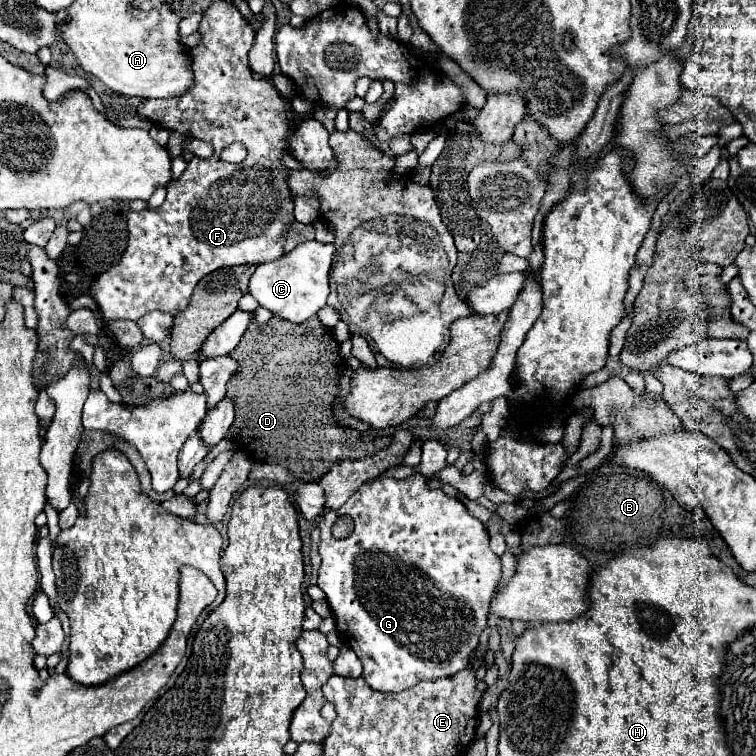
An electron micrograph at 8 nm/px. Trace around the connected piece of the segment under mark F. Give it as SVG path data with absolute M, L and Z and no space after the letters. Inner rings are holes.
M213 3L205 13L199 31L203 39L195 47L195 87L181 97L143 99L139 103L139 113L155 121L155 125L161 129L211 143L215 153L209 159L201 159L195 155L187 163L183 175L171 181L171 185L167 185L167 199L161 207L129 213L127 247L119 263L99 275L93 285L93 297L105 321L137 321L153 309L175 317L187 307L195 285L205 275L223 267L257 267L281 259L285 255L285 237L291 223L295 221L295 201L287 183L289 169L283 163L283 155L289 153L287 143L291 137L291 123L287 119L285 101L269 81L259 81L253 77L247 53L253 47L255 31L233 3ZM231 143L243 143L247 147L247 157L239 165L221 161L221 151Z

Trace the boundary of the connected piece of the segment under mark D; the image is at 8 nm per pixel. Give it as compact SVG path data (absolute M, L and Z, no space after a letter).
M273 317L265 327L251 323L231 355L241 363L241 367L227 383L227 397L235 403L235 423L231 425L227 439L235 441L239 449L255 461L281 465L299 481L319 481L335 463L375 455L391 443L391 437L373 431L367 423L347 417L345 413L337 417L333 415L331 407L337 399L337 377L343 373L341 367L345 365L331 329L321 325L317 317L311 317L301 325L279 317Z

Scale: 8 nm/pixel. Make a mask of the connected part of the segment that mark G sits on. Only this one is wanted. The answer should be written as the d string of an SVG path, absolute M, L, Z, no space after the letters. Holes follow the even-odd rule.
M415 473L407 479L387 477L387 479L379 479L371 485L363 485L353 497L349 497L349 501L343 507L325 511L317 527L321 531L321 543L319 543L321 569L319 569L317 585L323 589L323 593L327 597L327 603L331 607L341 641L357 653L357 657L363 663L363 679L375 691L403 691L403 689L407 689L419 681L425 681L425 679L439 679L439 677L455 675L455 671L461 671L471 663L469 657L477 649L481 631L487 627L489 601L495 593L495 587L501 581L501 559L489 547L489 533L487 533L485 525L477 517L473 517L461 501L445 495L441 489L429 489L427 479L421 473ZM341 515L349 515L353 519L355 527L353 527L353 533L349 537L335 539L333 525Z

